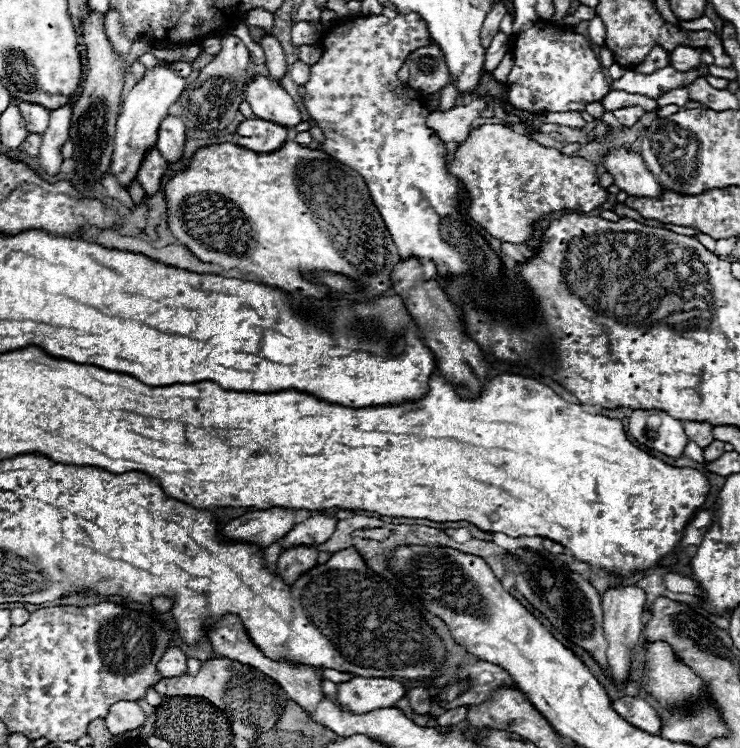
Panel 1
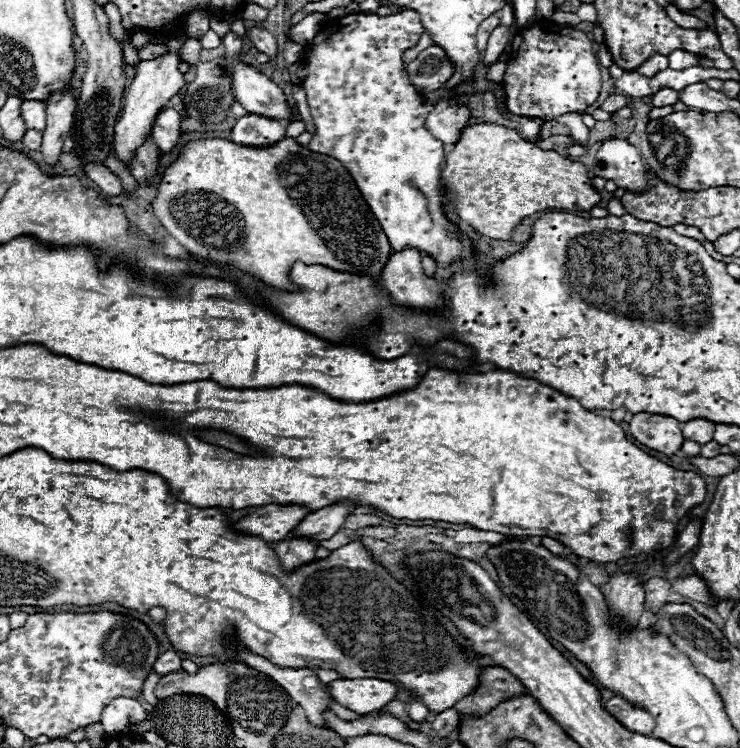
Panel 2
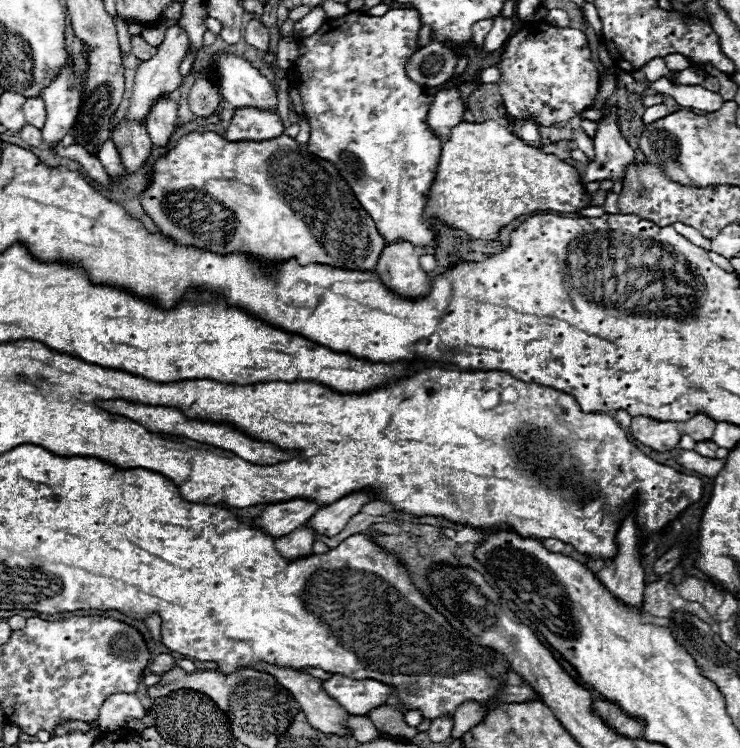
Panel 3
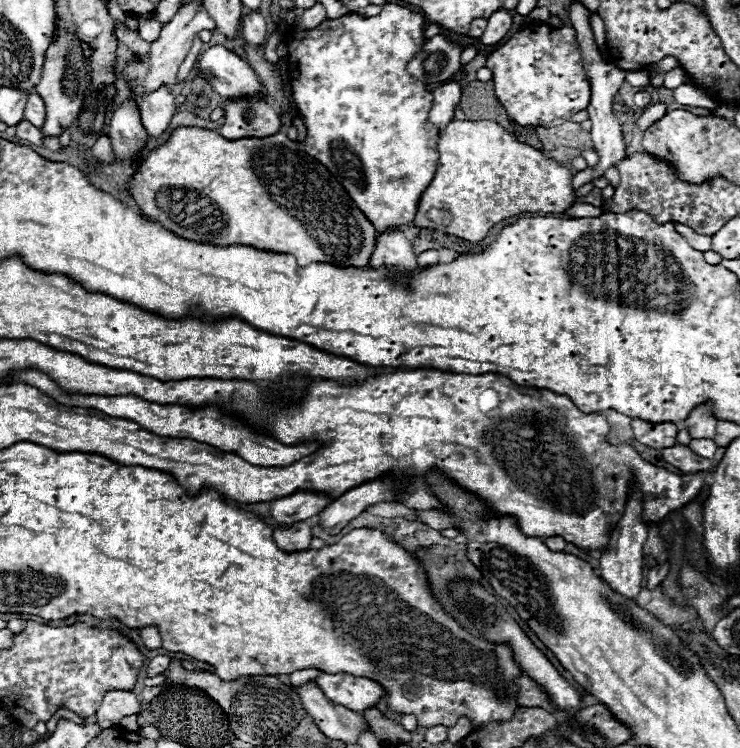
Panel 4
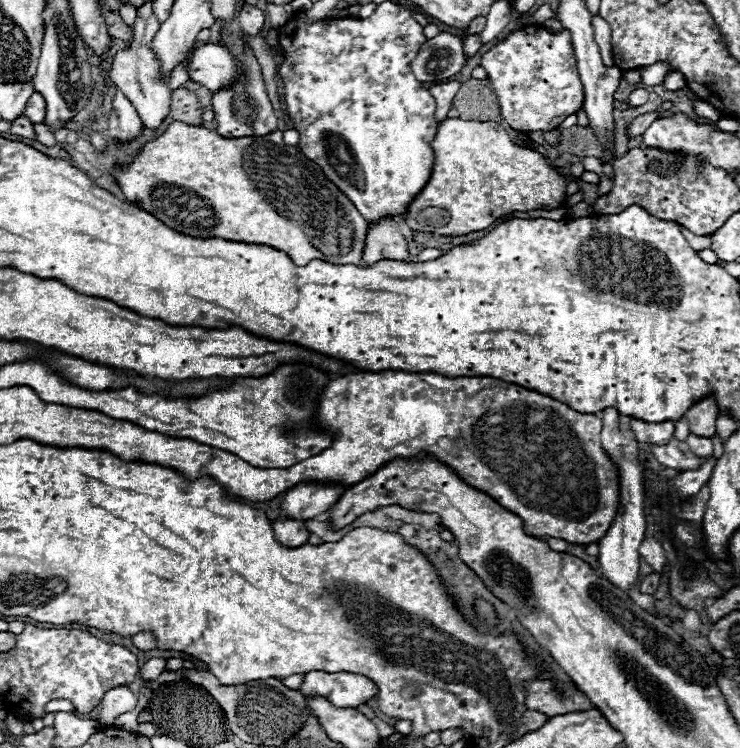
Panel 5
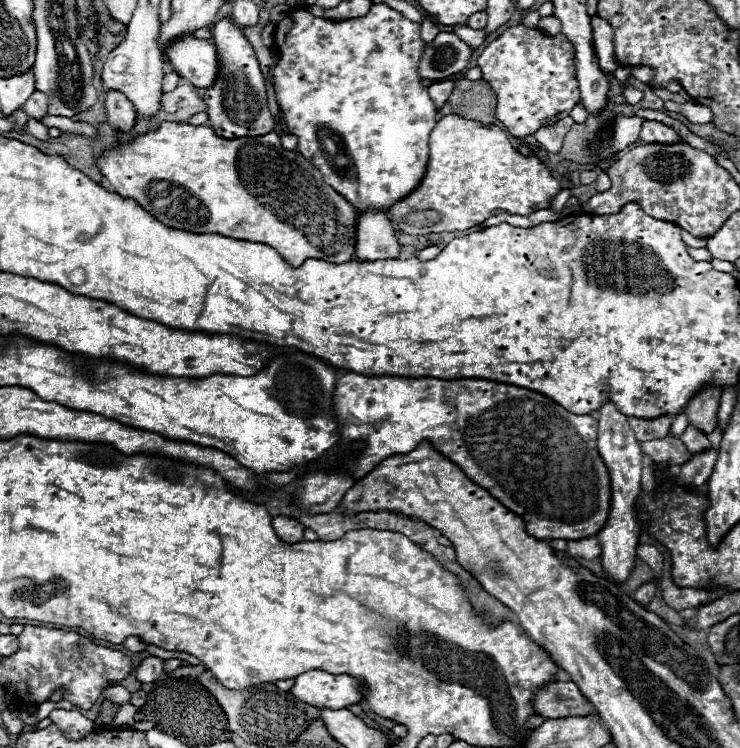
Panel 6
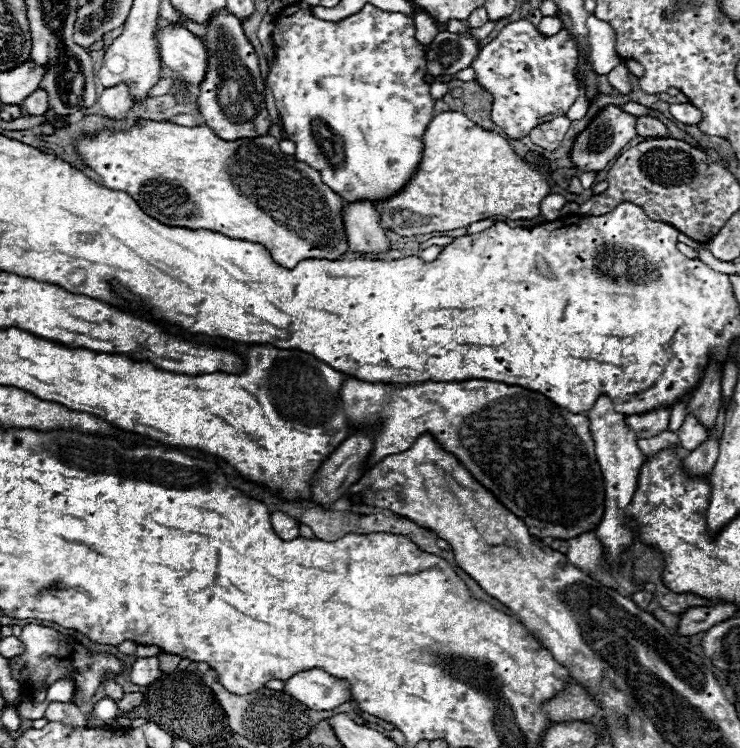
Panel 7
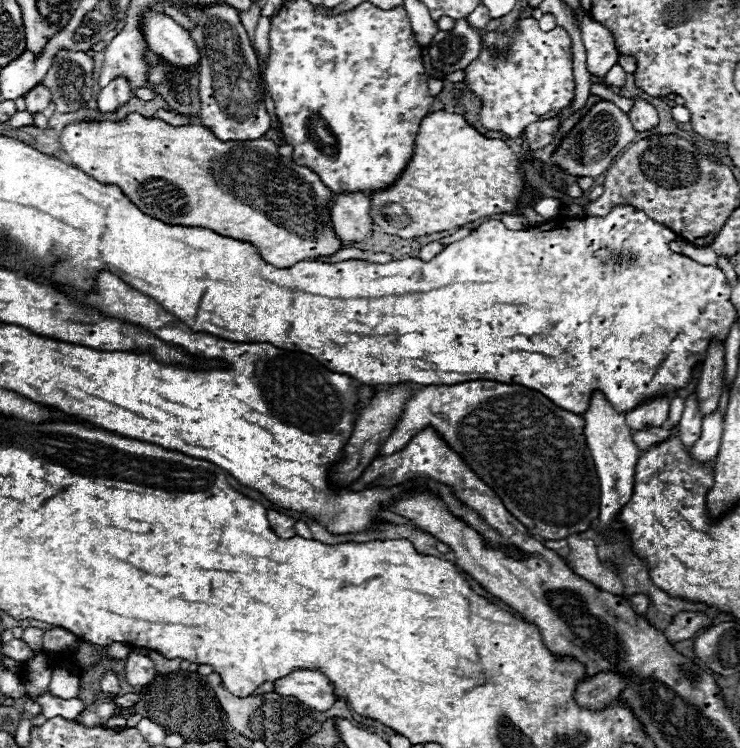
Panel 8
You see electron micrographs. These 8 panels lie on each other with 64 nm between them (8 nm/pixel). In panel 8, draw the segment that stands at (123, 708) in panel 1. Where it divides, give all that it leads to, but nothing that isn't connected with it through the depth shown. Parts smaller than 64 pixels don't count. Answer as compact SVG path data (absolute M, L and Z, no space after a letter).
M104 672L104 676L100 678L100 690L106 694L118 694L120 680L116 678L114 672Z

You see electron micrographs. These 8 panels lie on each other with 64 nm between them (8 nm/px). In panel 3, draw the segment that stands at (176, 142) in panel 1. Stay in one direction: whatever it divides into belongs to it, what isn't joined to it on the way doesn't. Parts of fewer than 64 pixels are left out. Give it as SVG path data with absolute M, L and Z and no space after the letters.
M160 96L152 102L152 106L144 118L144 126L156 146L168 144L168 138L174 132L174 126L178 122L176 108L178 108L178 104L170 96Z

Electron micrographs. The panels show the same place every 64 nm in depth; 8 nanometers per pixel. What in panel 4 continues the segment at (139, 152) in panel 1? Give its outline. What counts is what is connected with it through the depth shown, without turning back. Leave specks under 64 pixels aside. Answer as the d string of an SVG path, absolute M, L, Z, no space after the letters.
M190 2L190 4L182 4L178 8L178 12L172 16L172 20L168 24L162 26L162 32L160 32L160 38L154 40L150 44L150 72L146 76L146 90L156 90L160 88L162 84L176 84L176 72L178 72L178 66L182 64L182 60L186 58L186 54L190 52L192 48L192 42L194 42L194 36L200 32L200 30L214 30L216 24L214 20L208 16L206 8L198 2Z

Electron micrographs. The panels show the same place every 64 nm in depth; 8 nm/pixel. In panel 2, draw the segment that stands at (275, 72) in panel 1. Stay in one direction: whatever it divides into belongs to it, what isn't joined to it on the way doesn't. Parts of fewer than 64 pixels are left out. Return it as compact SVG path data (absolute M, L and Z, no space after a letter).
M252 26L248 30L248 40L252 42L252 46L264 54L268 54L272 60L276 58L276 40L274 36L266 30L266 28L260 28L260 26Z

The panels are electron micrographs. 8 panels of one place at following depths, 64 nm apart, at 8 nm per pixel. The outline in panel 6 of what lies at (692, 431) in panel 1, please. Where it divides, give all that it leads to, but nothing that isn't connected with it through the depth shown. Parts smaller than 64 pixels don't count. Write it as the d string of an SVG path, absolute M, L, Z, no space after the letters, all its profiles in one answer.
M706 384L684 408L688 422L710 434L716 428L720 406L720 388L714 384Z

